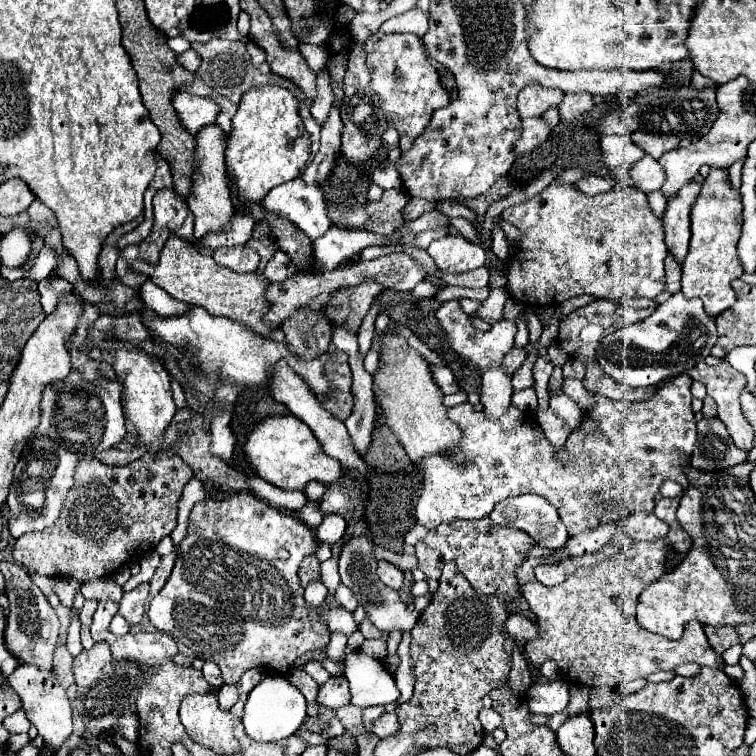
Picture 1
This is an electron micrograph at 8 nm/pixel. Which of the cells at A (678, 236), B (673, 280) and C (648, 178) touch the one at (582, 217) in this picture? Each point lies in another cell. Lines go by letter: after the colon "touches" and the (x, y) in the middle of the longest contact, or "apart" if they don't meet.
A: touches (663, 237)
B: touches (665, 271)
C: touches (639, 189)

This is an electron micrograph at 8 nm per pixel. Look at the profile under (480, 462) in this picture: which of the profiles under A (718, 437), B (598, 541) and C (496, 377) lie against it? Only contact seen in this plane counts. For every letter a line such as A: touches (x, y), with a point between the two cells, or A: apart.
A: touches (694, 442)
B: touches (584, 531)
C: touches (496, 416)

